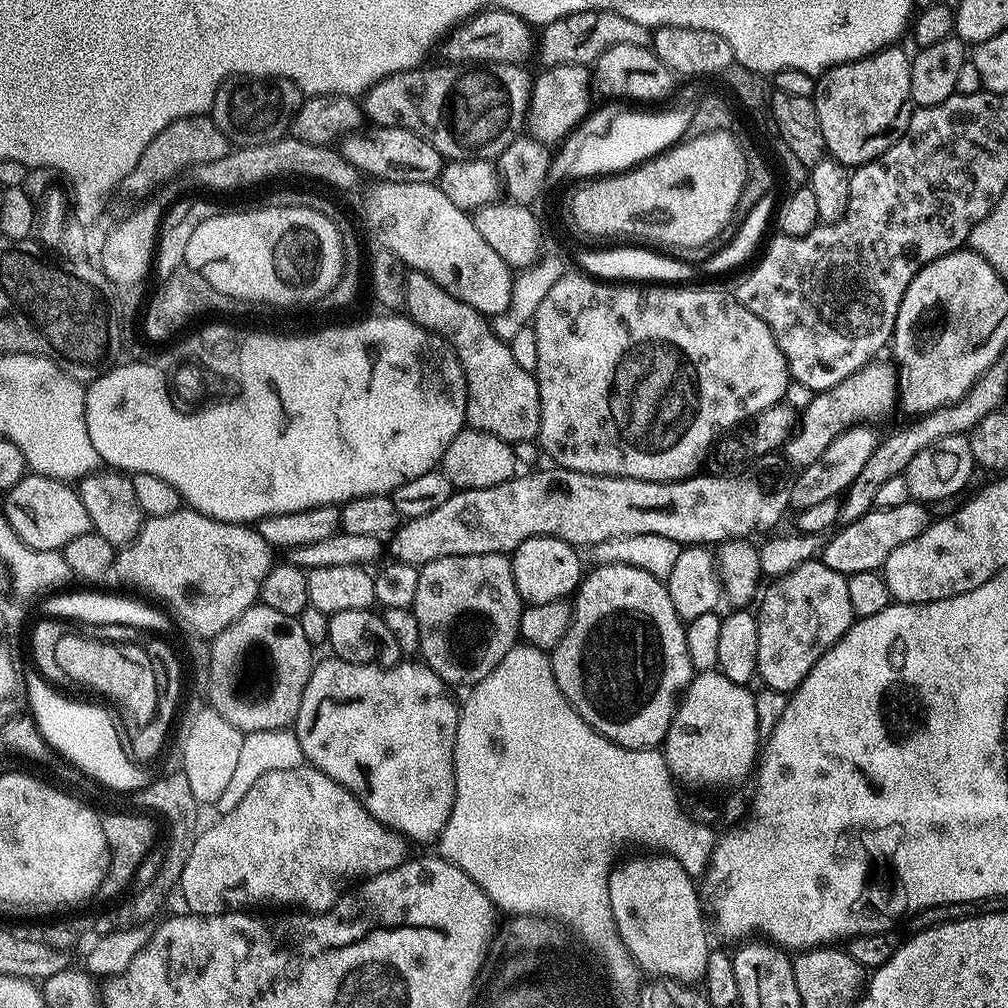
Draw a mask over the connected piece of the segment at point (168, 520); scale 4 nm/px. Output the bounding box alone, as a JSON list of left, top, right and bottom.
[111,506,274,638]

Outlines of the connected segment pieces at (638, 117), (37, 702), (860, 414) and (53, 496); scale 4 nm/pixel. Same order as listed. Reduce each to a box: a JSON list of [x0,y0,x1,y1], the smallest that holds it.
[[576,105,693,178],[22,679,150,794],[782,359,902,469],[2,474,92,550]]

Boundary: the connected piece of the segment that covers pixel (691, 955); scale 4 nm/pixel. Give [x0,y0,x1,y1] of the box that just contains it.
[610,854,710,985]

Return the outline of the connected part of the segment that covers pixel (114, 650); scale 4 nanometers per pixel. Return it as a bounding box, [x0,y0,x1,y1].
[58,640,158,726]

